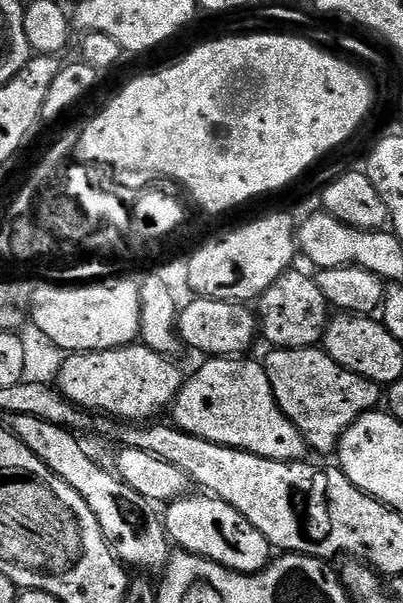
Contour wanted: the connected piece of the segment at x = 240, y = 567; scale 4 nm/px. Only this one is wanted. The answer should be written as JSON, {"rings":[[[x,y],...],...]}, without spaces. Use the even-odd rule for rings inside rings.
{"rings":[[[186,495],[168,502],[166,509],[169,510],[163,513],[165,532],[178,550],[206,557],[235,573],[262,573],[271,564],[275,550],[259,527],[251,527],[247,518],[239,515],[231,503],[223,503],[212,495],[193,496]]]}

